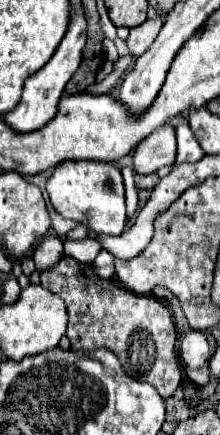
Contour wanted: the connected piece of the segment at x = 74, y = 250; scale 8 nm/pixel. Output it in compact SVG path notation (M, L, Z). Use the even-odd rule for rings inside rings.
M85 238L85 240L65 240L65 254L73 256L75 260L83 264L91 264L93 258L101 252L101 244L97 238Z

